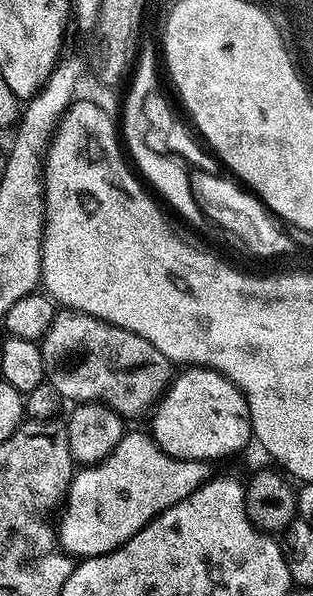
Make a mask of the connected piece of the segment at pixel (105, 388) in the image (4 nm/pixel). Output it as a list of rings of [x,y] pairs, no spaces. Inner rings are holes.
[[[62,308],[58,311],[51,327],[47,327],[47,335],[39,344],[43,363],[46,367],[51,367],[47,379],[53,384],[55,391],[59,391],[62,399],[69,403],[100,401],[111,406],[125,419],[137,417],[140,413],[148,414],[156,406],[175,373],[174,362],[165,358],[163,351],[151,347],[147,339],[78,309]]]

